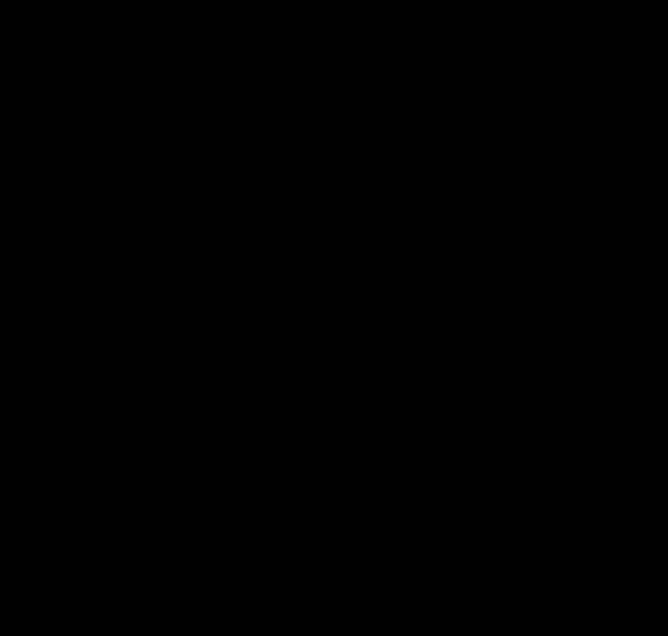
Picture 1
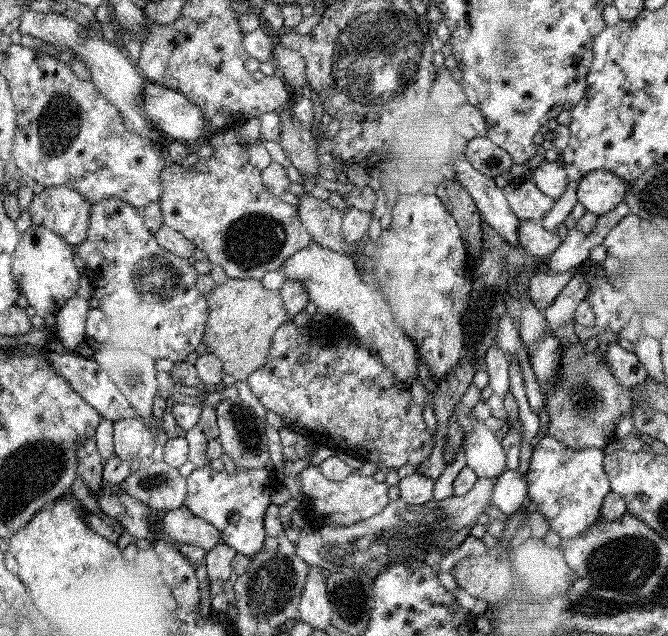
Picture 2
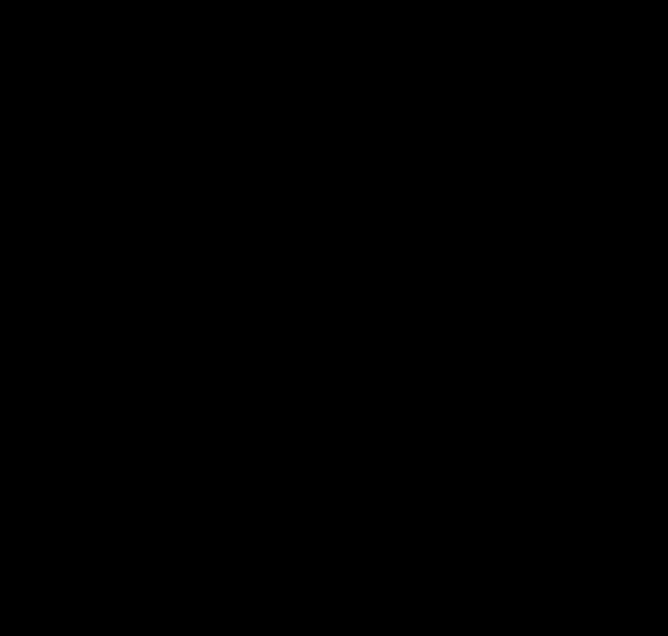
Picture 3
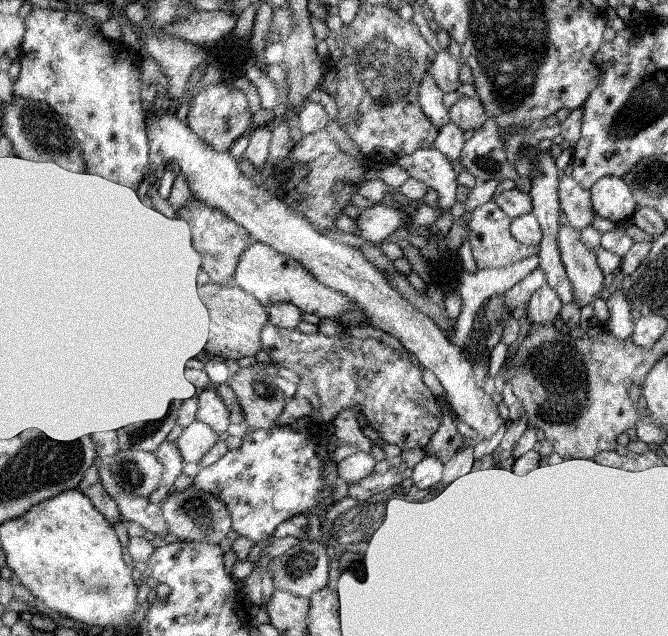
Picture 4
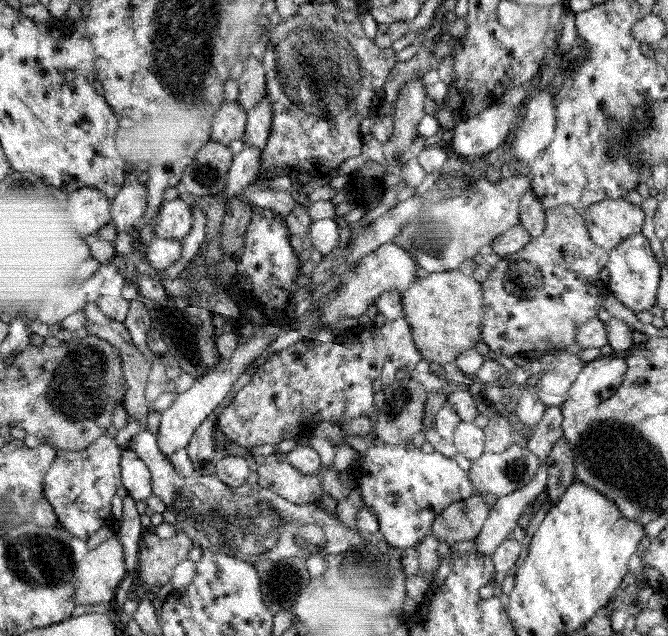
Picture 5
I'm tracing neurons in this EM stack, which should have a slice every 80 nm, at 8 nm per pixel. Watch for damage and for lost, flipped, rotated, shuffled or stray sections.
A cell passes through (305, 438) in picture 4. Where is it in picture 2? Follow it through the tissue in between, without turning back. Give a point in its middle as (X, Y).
(236, 504)

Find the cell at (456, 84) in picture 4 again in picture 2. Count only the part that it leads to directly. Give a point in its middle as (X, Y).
(448, 96)

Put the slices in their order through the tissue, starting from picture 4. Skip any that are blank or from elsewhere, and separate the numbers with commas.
4, 5, 2

